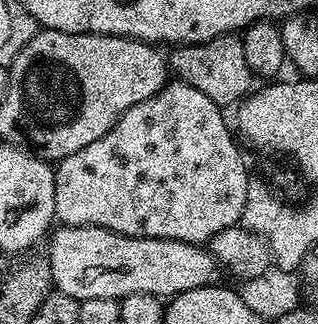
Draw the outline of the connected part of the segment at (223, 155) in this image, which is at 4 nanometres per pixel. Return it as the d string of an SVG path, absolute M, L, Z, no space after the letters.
M176 79L170 80L151 99L143 99L143 103L135 103L113 124L111 131L103 135L103 139L95 139L83 151L75 151L75 155L67 155L62 161L56 162L53 174L55 175L55 211L54 218L61 225L74 225L75 227L103 227L107 231L115 231L119 235L128 237L146 237L147 239L167 239L168 241L186 241L192 245L201 245L213 240L219 231L238 224L243 215L243 203L247 199L247 183L251 173L245 170L245 161L237 150L238 142L235 140L234 130L225 122L222 106L217 105L203 91L195 91L187 83Z

